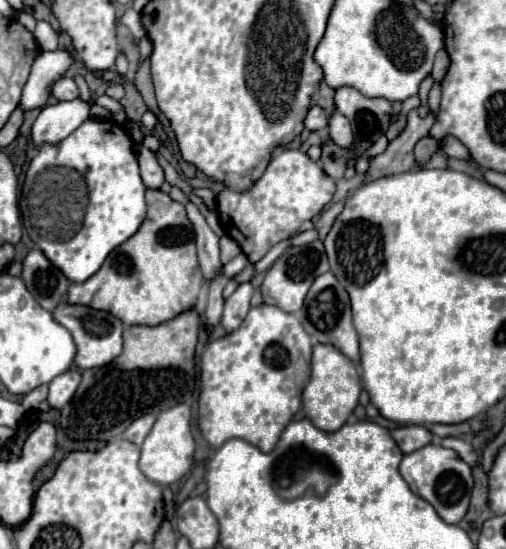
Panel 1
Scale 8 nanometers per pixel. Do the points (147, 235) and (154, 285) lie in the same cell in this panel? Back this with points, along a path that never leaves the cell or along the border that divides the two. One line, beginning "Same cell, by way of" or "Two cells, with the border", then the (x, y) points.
Same cell, by way of (146, 268)

